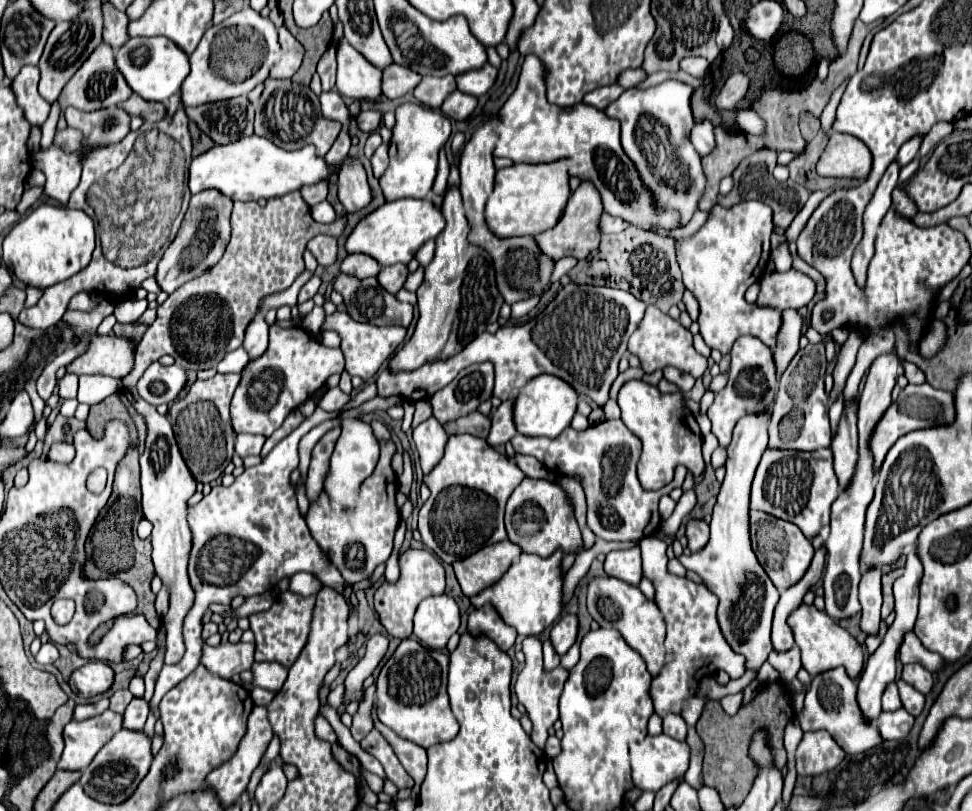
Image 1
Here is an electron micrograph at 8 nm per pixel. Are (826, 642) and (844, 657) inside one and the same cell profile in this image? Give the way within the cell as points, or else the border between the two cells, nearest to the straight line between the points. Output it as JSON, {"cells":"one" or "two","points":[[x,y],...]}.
{"cells":"one","points":[[839,645]]}

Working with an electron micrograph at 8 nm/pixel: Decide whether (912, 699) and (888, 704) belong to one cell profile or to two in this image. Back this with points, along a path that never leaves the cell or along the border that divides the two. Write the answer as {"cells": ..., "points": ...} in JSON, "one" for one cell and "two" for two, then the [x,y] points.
{"cells":"two","points":[[896,683],[899,689],[901,702],[903,703],[903,708]]}

